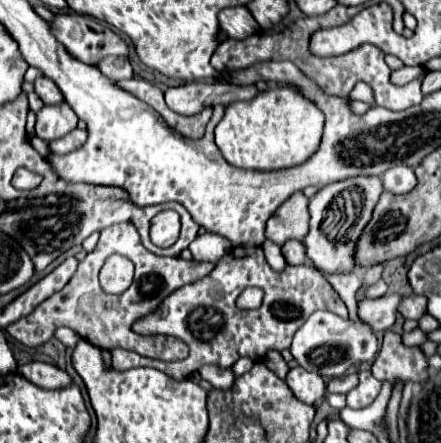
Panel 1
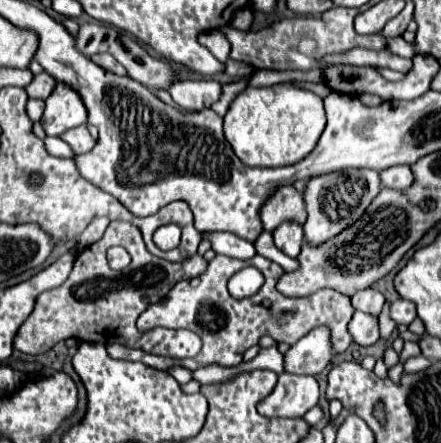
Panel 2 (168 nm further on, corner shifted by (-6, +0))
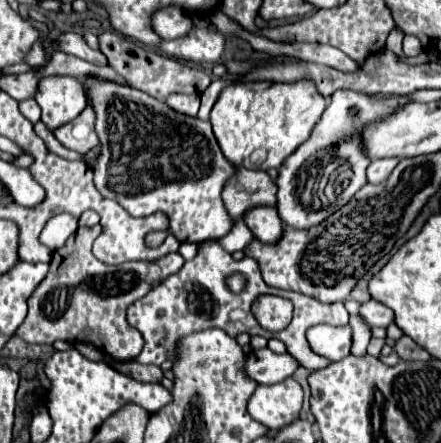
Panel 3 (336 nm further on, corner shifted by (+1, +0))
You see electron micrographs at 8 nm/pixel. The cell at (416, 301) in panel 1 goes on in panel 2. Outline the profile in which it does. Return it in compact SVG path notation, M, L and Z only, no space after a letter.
M399 299L399 301L391 303L391 317L395 319L395 323L409 325L417 317L417 307L415 307L415 303L411 303L407 299Z

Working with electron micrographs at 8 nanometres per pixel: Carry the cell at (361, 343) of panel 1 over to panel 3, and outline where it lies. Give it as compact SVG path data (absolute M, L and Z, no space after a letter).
M254 349L246 355L244 361L246 377L258 385L274 385L278 381L284 381L298 367L300 363L294 361L292 355L276 355L270 349Z

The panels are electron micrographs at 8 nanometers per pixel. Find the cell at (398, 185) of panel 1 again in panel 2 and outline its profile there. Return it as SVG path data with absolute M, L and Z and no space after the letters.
M399 165L399 167L391 167L391 169L385 169L381 173L381 183L383 187L389 187L389 189L397 189L397 191L403 191L407 187L413 185L413 173L407 165Z

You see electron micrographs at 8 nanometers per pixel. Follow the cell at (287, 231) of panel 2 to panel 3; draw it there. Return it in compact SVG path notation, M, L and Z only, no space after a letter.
M252 207L244 213L244 223L248 225L248 229L254 233L254 237L258 237L264 243L272 243L280 239L282 233L282 221L278 217L278 213L274 211L274 207Z

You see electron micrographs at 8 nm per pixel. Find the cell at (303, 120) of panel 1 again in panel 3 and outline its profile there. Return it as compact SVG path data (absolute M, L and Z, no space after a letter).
M312 79L294 83L244 81L222 89L216 99L216 105L210 111L210 123L224 157L232 165L252 169L252 151L266 149L268 157L262 163L262 169L270 169L280 167L284 163L284 157L292 155L310 137L324 109L326 99L318 93Z

